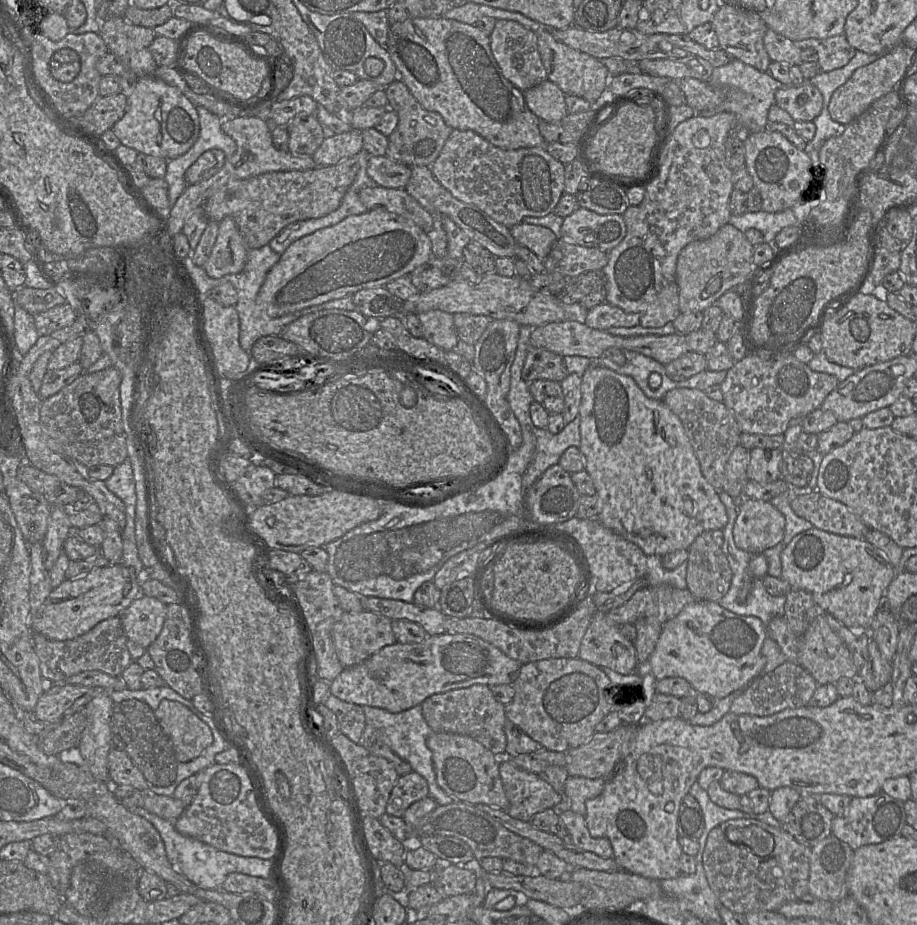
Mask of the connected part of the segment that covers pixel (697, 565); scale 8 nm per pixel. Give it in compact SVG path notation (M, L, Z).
M711 531L701 533L688 549L687 587L696 601L718 601L729 591L732 571L726 555L713 540Z

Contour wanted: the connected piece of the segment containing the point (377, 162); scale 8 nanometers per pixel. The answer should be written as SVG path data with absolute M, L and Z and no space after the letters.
M370 156L367 174L379 186L389 189L404 189L412 169L385 156Z

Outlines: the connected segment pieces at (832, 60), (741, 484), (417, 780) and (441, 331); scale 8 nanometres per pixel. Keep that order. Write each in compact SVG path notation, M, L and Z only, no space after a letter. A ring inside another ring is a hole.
M844 34L825 39L809 38L794 41L802 50L813 48L818 55L820 71L829 72L849 63L856 50L848 43Z
M738 444L726 463L722 490L732 498L744 495L743 489L749 481L747 477L749 458L750 450Z
M415 771L399 776L393 787L385 812L394 817L402 817L413 803L429 796L426 780Z
M429 310L418 315L423 326L424 338L442 348L453 350L459 338L455 331L453 314L442 310Z

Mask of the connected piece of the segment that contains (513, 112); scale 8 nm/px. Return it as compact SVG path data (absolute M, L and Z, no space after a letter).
M445 17L407 19L405 21L392 24L389 27L386 49L397 68L398 78L405 83L415 99L426 110L439 113L445 123L451 128L457 130L472 130L492 145L505 150L515 150L529 147L546 148L546 142L540 134L538 128L539 118L528 108L524 100L524 91L515 87L502 75L502 72L490 49L490 35L478 29L475 25L469 25L453 19L447 19Z

